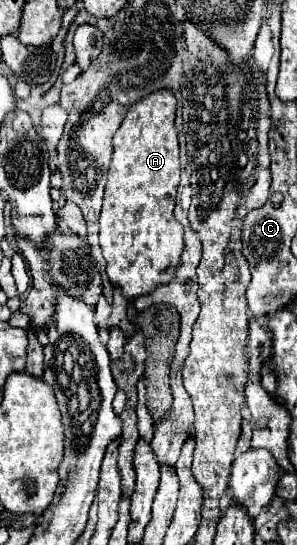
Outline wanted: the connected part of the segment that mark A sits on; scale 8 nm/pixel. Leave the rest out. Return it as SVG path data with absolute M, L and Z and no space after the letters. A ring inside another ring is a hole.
M158 90L128 110L114 134L114 154L100 212L100 246L108 262L106 274L110 282L116 284L128 300L150 294L164 282L170 282L180 266L184 228L174 218L176 188L180 184L174 116L174 92Z

